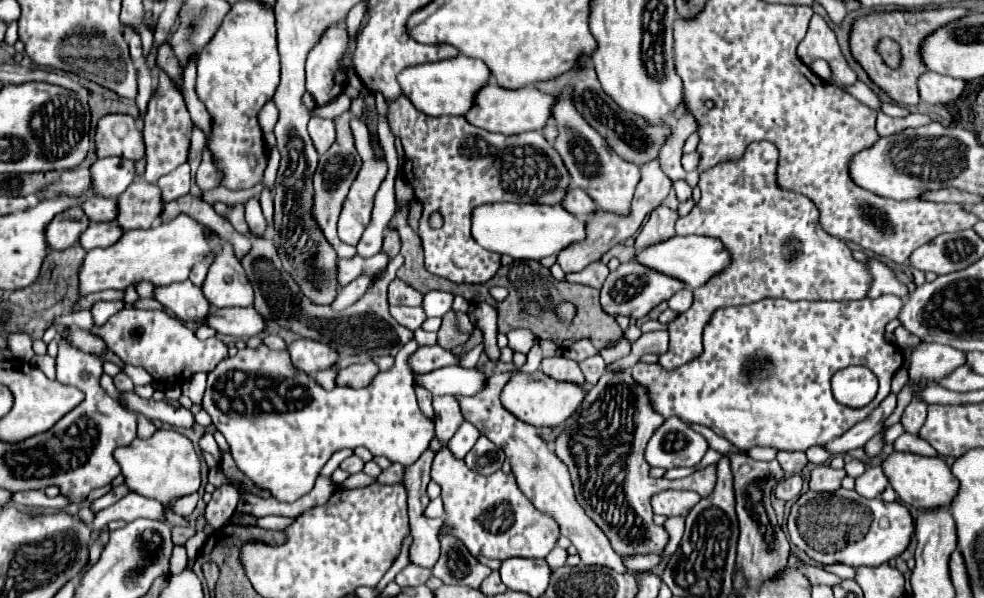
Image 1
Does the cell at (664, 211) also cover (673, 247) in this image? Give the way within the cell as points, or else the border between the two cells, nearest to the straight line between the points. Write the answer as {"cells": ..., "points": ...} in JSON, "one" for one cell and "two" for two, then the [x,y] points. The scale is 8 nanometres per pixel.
{"cells":"two","points":[[637,251],[646,248],[646,246],[657,244],[658,242],[663,242],[664,240],[668,240],[668,238],[672,238],[672,236],[675,235]]}

